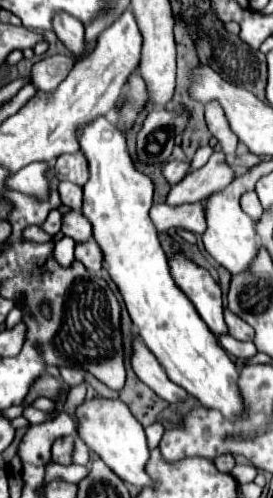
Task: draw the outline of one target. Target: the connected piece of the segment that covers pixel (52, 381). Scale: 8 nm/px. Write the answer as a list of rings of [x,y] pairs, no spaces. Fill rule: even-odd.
[[[41,375],[39,379],[33,381],[33,385],[31,385],[31,389],[29,389],[27,397],[25,397],[25,403],[31,405],[31,403],[33,403],[37,397],[41,397],[41,395],[43,395],[43,397],[49,397],[49,399],[55,399],[61,387],[63,387],[63,383],[57,381],[55,377],[51,377],[51,375]]]

